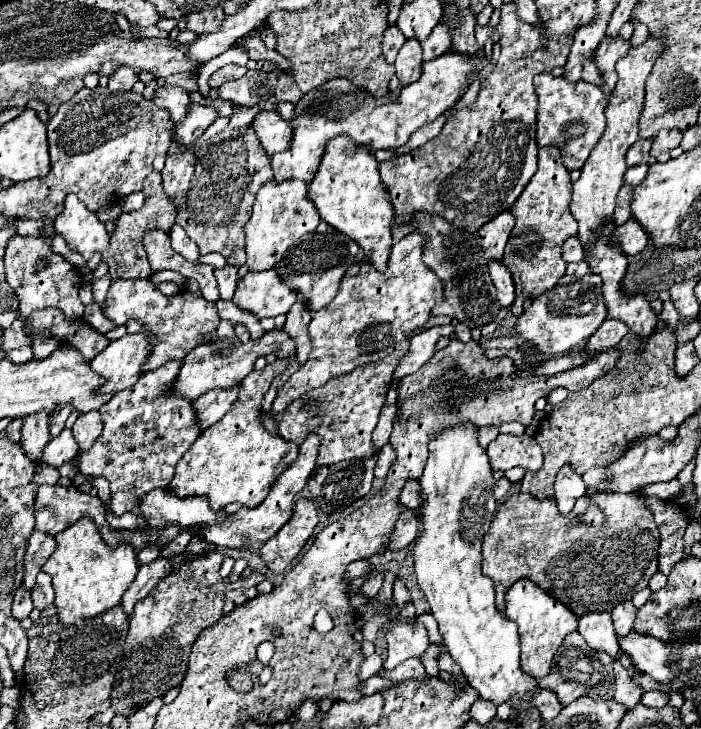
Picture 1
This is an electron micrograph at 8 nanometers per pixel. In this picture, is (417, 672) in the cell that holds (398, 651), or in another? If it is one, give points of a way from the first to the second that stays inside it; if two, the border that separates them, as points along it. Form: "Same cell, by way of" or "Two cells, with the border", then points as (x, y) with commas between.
Two cells, with the border (382, 669), (391, 671), (409, 658), (420, 658)

